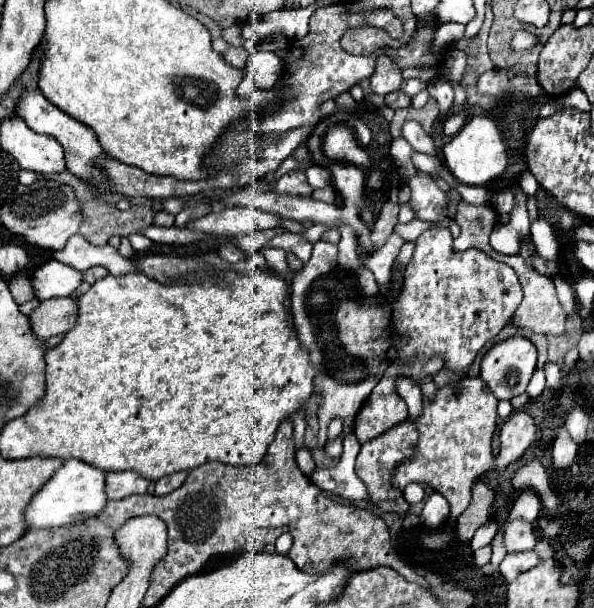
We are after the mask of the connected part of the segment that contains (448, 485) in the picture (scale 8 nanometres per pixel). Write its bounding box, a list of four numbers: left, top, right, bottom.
[394,377,498,527]

